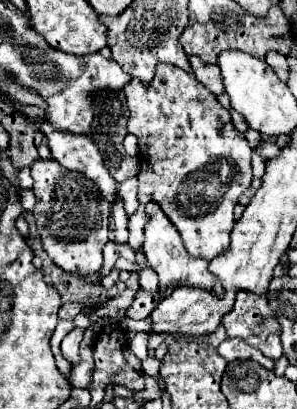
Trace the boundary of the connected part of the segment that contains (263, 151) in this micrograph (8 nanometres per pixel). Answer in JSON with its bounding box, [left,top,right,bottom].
[255,140,279,158]

